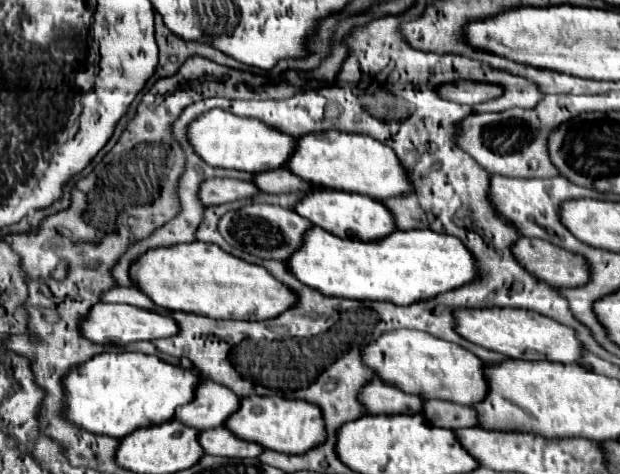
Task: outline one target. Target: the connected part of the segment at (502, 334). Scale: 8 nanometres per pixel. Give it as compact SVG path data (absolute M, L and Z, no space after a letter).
M457 309L457 331L485 347L497 353L503 353L511 359L527 359L527 361L559 361L559 363L571 363L577 365L585 353L583 343L577 339L577 333L573 327L561 325L551 317L539 315L535 311L527 309Z

